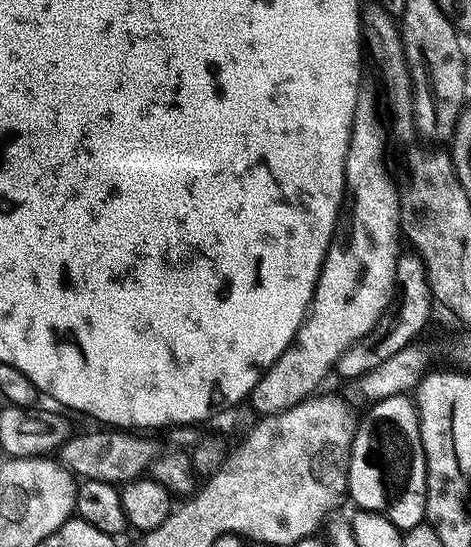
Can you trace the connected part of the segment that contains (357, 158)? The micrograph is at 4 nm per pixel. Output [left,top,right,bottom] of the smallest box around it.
[250,115,402,417]

